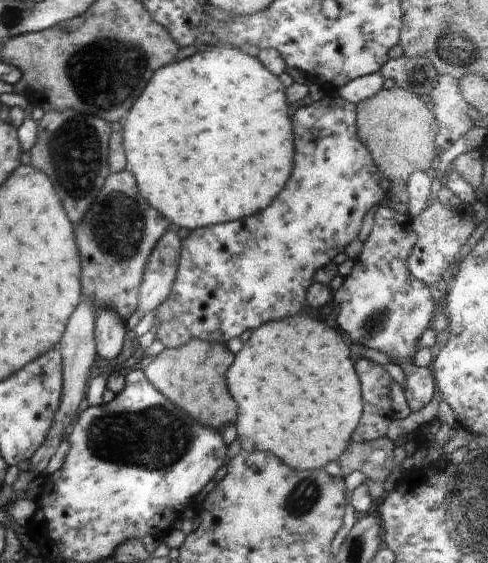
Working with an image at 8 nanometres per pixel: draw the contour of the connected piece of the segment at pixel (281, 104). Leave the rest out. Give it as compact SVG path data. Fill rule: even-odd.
M214 45L210 50L195 52L189 58L174 62L159 68L133 108L127 114L127 122L123 124L123 146L125 146L125 156L127 156L127 169L135 177L138 190L141 190L141 196L169 222L181 228L195 230L203 226L211 226L217 222L227 222L227 220L237 220L243 216L251 216L265 208L281 190L285 180L293 170L294 165L294 132L292 128L292 116L290 114L286 101L286 92L283 83L272 72L269 72L258 57L252 57L246 51L232 47L231 45Z

